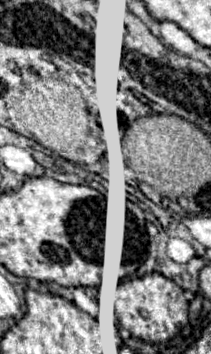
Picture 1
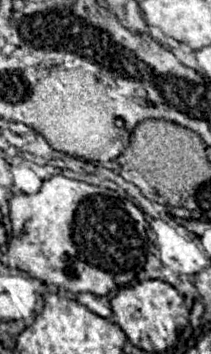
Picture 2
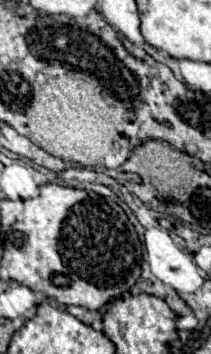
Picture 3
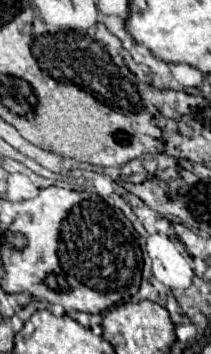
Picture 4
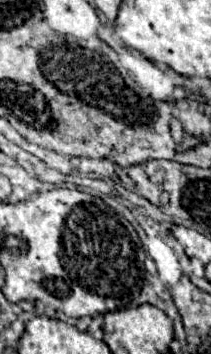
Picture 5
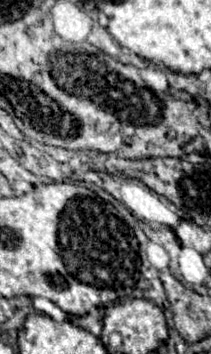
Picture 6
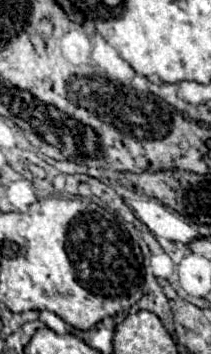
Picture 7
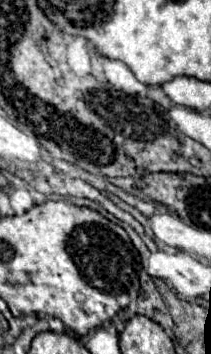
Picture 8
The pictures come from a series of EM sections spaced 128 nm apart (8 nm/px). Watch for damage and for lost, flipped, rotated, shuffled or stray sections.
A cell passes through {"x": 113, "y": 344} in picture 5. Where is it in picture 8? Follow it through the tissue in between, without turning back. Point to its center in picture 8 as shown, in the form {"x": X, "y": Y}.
{"x": 146, "y": 350}

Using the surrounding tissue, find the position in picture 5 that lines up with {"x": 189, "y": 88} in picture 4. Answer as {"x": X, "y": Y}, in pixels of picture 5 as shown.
{"x": 189, "y": 88}

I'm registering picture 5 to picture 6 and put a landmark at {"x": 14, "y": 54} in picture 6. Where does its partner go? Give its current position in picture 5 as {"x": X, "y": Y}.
{"x": 18, "y": 64}

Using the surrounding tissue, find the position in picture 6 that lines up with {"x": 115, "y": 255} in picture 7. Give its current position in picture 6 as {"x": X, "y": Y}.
{"x": 110, "y": 246}

